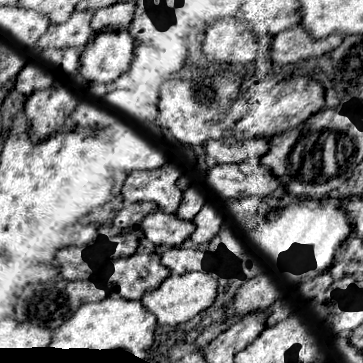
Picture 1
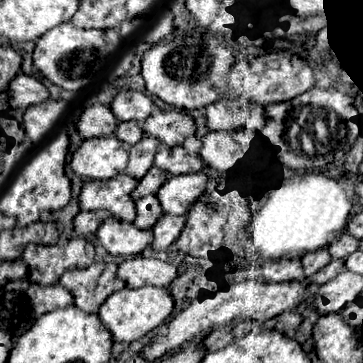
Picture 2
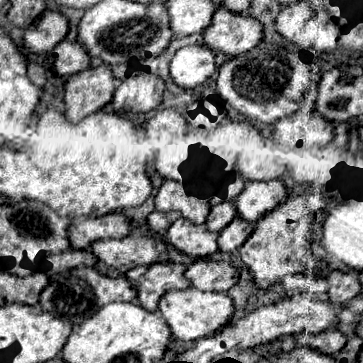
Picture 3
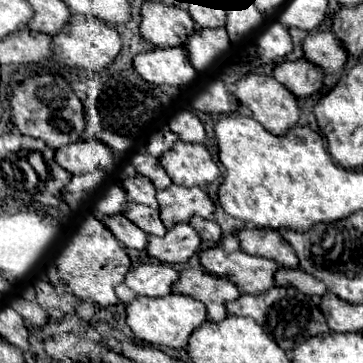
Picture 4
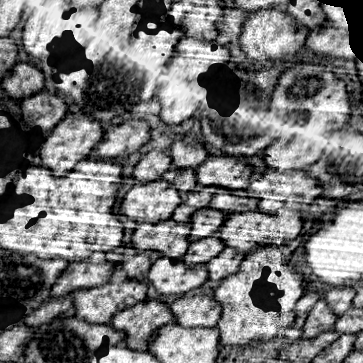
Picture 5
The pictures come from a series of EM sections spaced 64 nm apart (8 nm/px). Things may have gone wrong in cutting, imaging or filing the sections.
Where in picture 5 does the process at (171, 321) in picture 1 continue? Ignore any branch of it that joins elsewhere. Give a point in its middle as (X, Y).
(186, 354)

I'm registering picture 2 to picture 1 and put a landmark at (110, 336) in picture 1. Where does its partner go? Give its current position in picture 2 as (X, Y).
(65, 350)

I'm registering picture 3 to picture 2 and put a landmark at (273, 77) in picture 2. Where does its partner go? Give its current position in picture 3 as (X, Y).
(338, 96)

